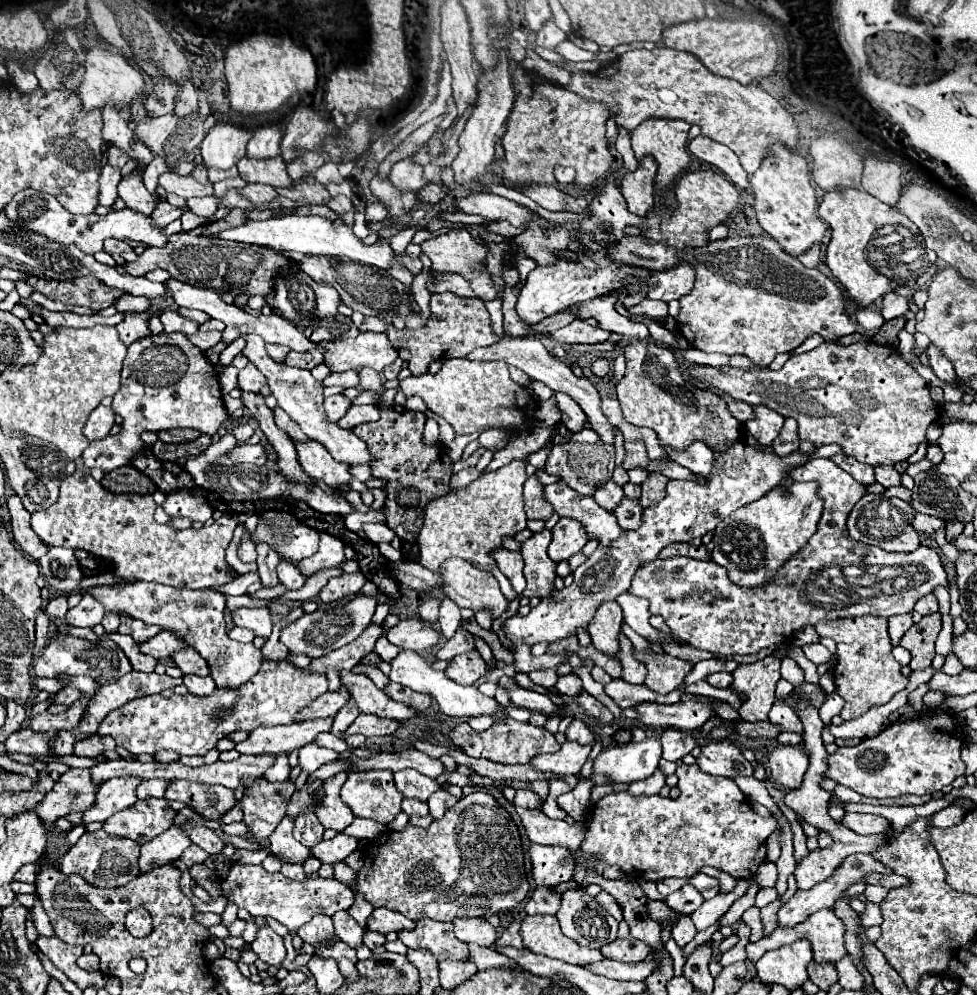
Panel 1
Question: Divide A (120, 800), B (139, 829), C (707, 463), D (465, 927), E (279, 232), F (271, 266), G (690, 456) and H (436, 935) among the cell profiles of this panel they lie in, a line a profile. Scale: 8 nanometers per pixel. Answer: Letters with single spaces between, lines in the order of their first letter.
A
B
C G
D
E
F
H

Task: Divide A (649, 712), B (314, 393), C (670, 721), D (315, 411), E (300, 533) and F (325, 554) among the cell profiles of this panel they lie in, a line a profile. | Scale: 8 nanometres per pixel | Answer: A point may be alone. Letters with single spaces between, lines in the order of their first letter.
A C
B D
E
F

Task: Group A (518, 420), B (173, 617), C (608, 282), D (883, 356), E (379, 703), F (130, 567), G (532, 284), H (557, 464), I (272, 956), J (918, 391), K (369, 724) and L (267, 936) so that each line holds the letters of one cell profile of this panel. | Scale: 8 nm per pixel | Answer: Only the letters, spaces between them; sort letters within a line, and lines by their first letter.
A
B
C G
D J
E
F
H
I L
K

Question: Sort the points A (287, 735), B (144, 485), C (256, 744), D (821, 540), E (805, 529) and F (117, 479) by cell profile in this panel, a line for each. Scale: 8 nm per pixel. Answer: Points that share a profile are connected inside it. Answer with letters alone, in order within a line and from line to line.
A C
B F
D
E

